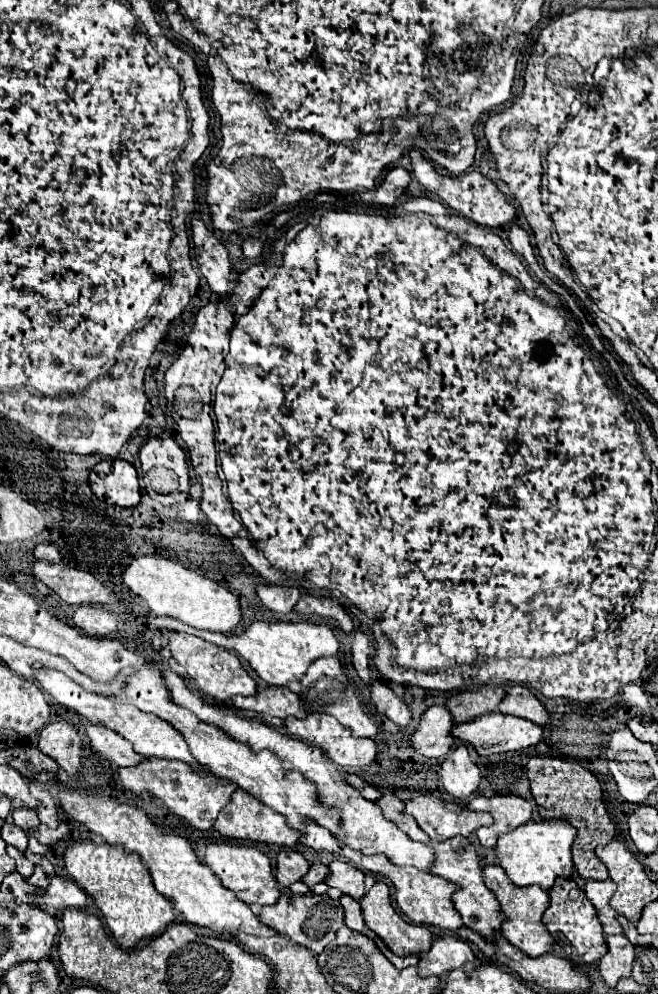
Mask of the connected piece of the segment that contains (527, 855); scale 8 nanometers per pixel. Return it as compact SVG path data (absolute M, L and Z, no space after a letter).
M550 819L550 821L528 821L520 825L518 829L504 833L498 837L498 843L494 847L496 851L496 863L506 871L510 881L518 887L528 885L540 885L544 891L548 891L556 877L570 877L574 871L572 857L570 857L570 845L576 837L576 831L570 823L564 819Z

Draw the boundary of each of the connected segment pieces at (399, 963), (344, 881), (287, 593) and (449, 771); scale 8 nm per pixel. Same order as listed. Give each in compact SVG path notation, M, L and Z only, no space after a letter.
M376 941L376 945L378 945L378 949L386 955L386 959L390 959L390 963L392 963L396 969L404 969L404 967L408 967L408 965L416 965L416 963L418 963L418 957L416 957L416 955L412 955L412 957L396 957L382 941Z
M332 861L328 863L328 869L330 875L324 881L328 887L336 887L356 901L364 895L364 873L360 869L346 861Z
M258 585L256 595L270 611L276 613L292 611L296 601L300 599L300 591L296 587L284 587L284 585Z
M464 745L456 747L448 753L448 757L440 765L440 779L444 789L454 799L468 799L470 793L474 793L480 785L480 769L476 763L472 763L468 749Z

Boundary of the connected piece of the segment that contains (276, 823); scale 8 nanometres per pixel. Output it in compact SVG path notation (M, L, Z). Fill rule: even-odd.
M238 789L234 793L234 799L230 805L226 805L222 809L222 813L218 815L214 829L224 835L224 837L232 837L232 839L248 839L254 843L272 843L272 845L284 845L284 847L292 847L298 843L298 831L286 827L286 819L282 819L282 815L270 811L270 807L266 807L264 803L258 803L258 799L254 799L252 795L246 795L246 791Z

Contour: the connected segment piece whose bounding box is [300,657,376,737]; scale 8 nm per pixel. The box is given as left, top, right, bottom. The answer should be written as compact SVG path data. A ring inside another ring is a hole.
M322 657L312 663L312 667L304 673L302 681L302 691L300 691L300 701L306 713L318 711L318 713L330 713L336 717L354 737L374 737L376 735L376 725L368 719L368 715L362 711L360 701L356 699L354 691L348 687L348 681L342 673L342 665L338 657Z

